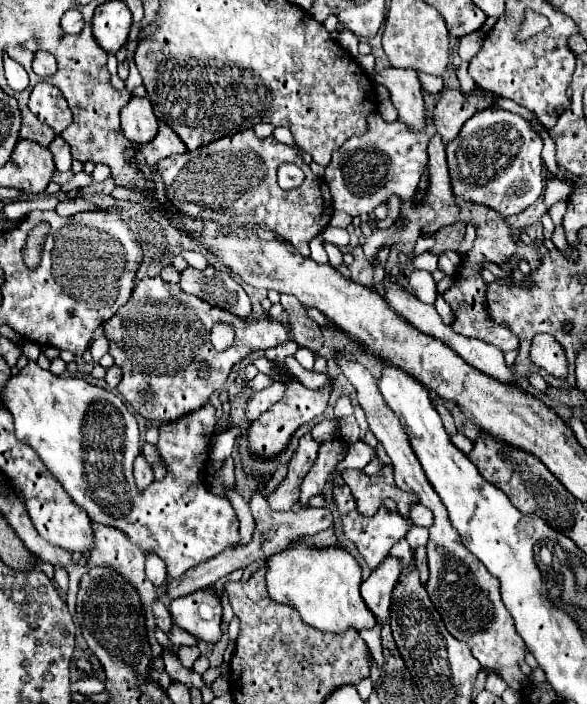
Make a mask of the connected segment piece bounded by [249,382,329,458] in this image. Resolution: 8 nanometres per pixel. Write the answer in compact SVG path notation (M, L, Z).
M299 382L287 384L285 396L251 424L251 428L249 428L249 448L253 452L265 456L265 458L271 458L271 456L279 454L287 446L291 434L301 424L305 424L305 422L313 420L315 416L323 414L325 406L327 406L327 400L329 400L329 386L323 392L319 392L319 390L309 390L303 384L299 384Z

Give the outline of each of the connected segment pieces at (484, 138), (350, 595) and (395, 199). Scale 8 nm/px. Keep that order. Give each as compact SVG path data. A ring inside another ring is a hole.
M493 106L477 112L445 150L455 196L511 216L523 212L543 194L543 140L525 118L509 110Z
M289 548L285 552L273 554L269 560L267 592L269 598L279 604L289 604L295 608L303 622L325 630L341 634L349 628L353 630L371 630L377 626L377 618L361 600L361 566L357 560L343 548Z
M396 195L391 196L388 200L389 216L385 220L378 222L378 228L389 228L398 218L401 206L402 200Z

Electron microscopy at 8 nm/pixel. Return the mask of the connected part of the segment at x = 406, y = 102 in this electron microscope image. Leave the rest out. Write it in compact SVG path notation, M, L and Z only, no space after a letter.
M389 68L373 74L373 80L389 88L391 100L403 124L407 124L413 132L421 132L421 128L427 128L427 108L415 70Z

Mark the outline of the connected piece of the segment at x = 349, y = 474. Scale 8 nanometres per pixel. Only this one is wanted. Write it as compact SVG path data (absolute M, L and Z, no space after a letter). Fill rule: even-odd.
M383 466L375 476L367 476L363 470L343 470L345 484L351 488L351 494L359 506L359 512L373 516L383 504L383 498L391 498L397 504L397 510L403 516L409 516L409 506L417 502L415 496L409 496L393 482L393 466Z

